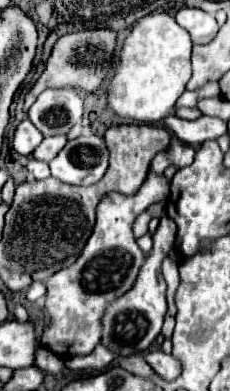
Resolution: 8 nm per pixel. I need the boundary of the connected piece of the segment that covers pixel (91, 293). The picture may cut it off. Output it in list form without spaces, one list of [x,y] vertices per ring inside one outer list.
[[[150,172],[134,196],[114,192],[100,200],[94,232],[88,238],[76,264],[56,272],[56,276],[48,278],[46,282],[48,294],[44,300],[44,312],[48,316],[48,324],[40,336],[40,342],[58,358],[66,360],[72,356],[86,356],[100,342],[106,306],[134,286],[136,276],[144,264],[144,252],[136,244],[132,222],[150,204],[166,200],[168,194],[170,182],[164,176],[156,176],[154,172]]]

